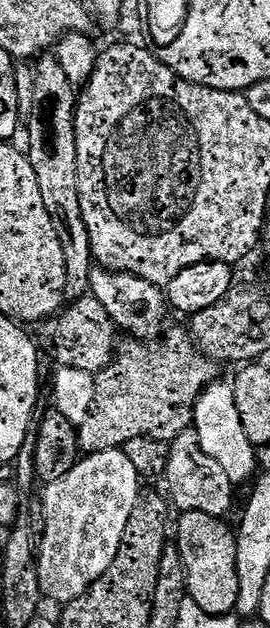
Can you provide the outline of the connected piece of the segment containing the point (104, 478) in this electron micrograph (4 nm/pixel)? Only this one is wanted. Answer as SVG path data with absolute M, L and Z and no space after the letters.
M116 448L83 455L78 464L64 474L64 478L45 485L46 493L42 496L40 508L46 515L47 525L40 543L38 573L40 590L47 601L55 600L58 606L71 604L102 577L108 566L112 566L120 550L128 518L132 518L132 506L136 506L140 495L138 485L140 479L135 467L128 462L124 452Z

